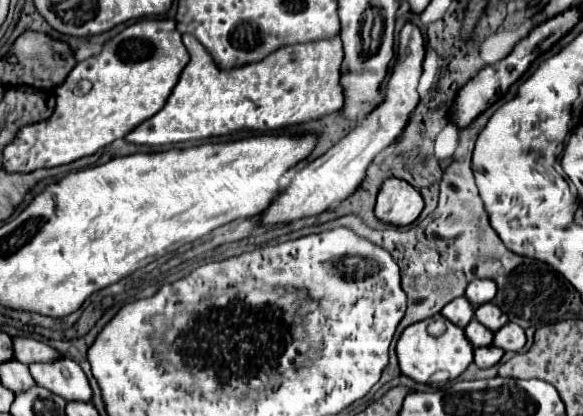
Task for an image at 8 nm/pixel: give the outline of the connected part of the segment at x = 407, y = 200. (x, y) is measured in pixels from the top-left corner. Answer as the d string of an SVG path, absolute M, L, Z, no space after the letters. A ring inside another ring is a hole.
M397 177L383 181L375 205L375 217L379 221L395 227L407 227L421 215L421 211L423 197L415 187Z

